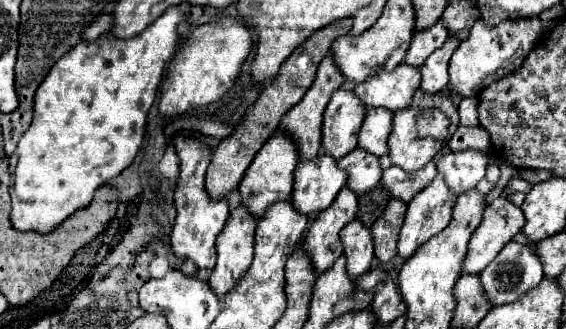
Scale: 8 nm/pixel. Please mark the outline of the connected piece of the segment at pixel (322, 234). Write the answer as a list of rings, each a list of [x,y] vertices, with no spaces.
[[[344,186],[332,206],[318,214],[314,224],[310,226],[302,250],[308,254],[316,274],[326,272],[342,254],[340,254],[340,230],[356,218],[358,198]]]

